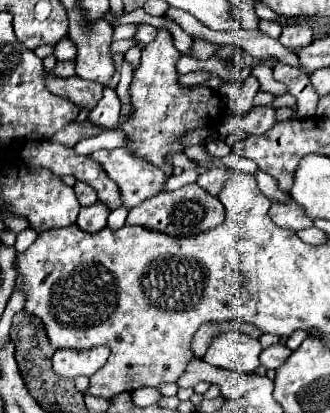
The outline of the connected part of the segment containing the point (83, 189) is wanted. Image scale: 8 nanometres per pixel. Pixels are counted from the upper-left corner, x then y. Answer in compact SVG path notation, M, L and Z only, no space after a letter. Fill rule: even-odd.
M77 182L75 184L75 194L77 194L77 200L81 206L89 206L89 204L95 204L97 202L97 192L95 188L91 188L89 184L85 182Z

